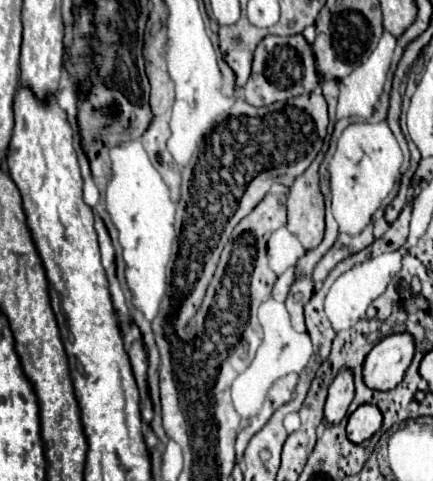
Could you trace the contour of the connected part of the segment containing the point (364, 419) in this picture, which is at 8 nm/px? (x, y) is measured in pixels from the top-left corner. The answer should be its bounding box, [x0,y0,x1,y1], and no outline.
[348,405,382,443]

